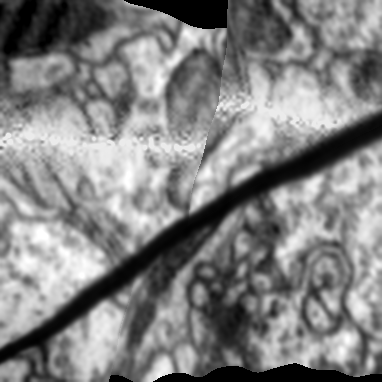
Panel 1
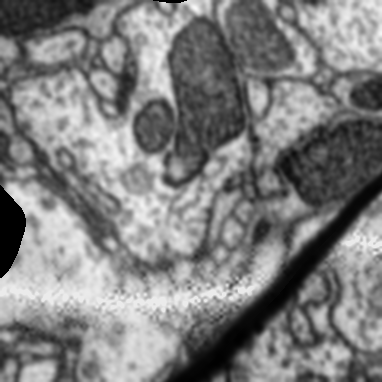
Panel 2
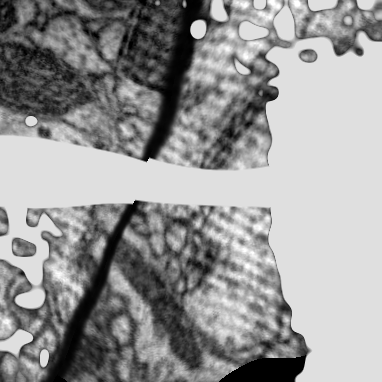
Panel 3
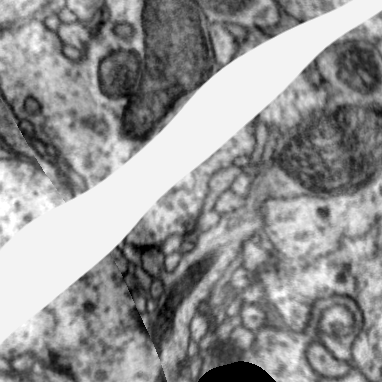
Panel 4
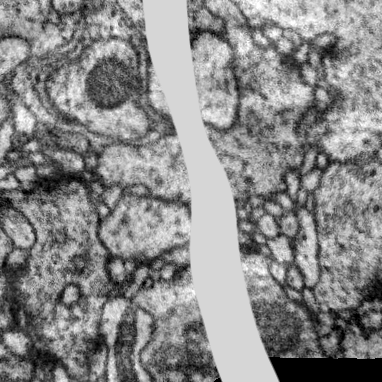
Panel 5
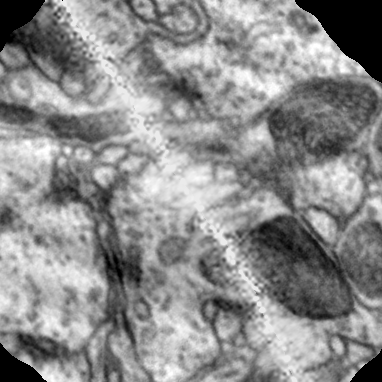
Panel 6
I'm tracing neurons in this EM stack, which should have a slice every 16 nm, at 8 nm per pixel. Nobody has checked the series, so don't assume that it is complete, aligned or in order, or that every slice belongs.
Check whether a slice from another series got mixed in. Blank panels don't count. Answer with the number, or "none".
5

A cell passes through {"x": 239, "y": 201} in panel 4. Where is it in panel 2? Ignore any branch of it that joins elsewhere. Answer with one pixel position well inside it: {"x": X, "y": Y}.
{"x": 232, "y": 232}

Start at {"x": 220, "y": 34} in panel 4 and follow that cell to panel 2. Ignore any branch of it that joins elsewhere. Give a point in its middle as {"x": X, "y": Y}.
{"x": 257, "y": 91}

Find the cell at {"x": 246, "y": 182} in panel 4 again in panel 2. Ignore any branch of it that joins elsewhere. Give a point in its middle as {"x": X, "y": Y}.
{"x": 243, "y": 212}

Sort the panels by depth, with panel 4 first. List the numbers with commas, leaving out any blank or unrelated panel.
4, 3, 1, 6, 2

